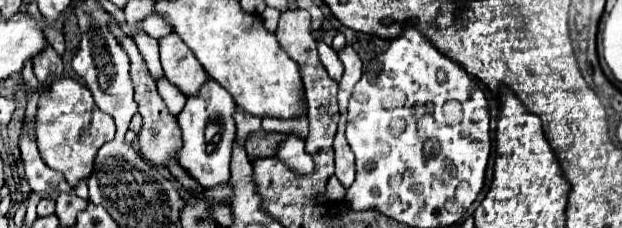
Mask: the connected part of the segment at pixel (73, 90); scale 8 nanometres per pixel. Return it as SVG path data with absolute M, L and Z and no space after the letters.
M59 79L49 87L49 91L41 93L37 111L39 153L51 169L63 173L69 185L77 185L91 175L99 147L111 141L113 135L115 123L111 121L111 115L103 113L95 105L91 91L75 79Z

